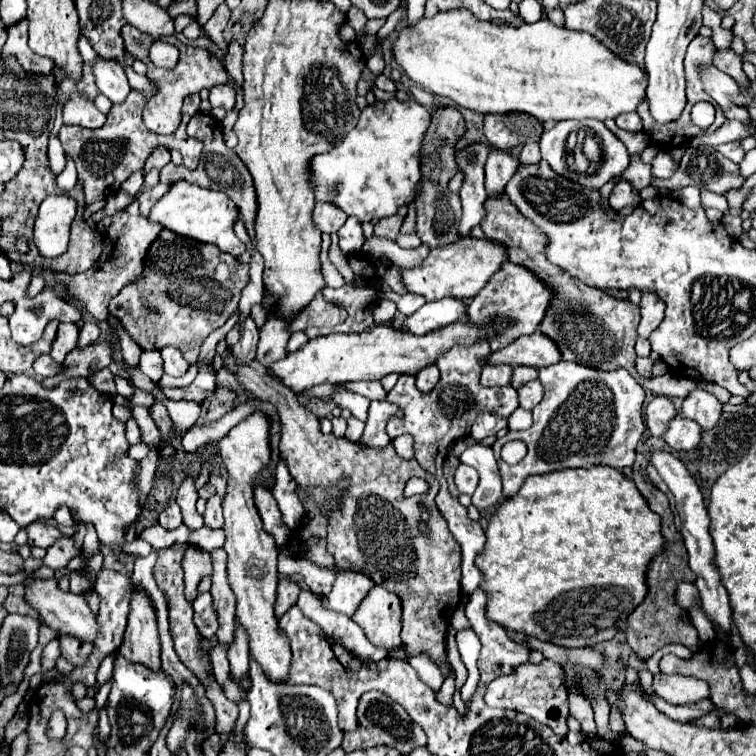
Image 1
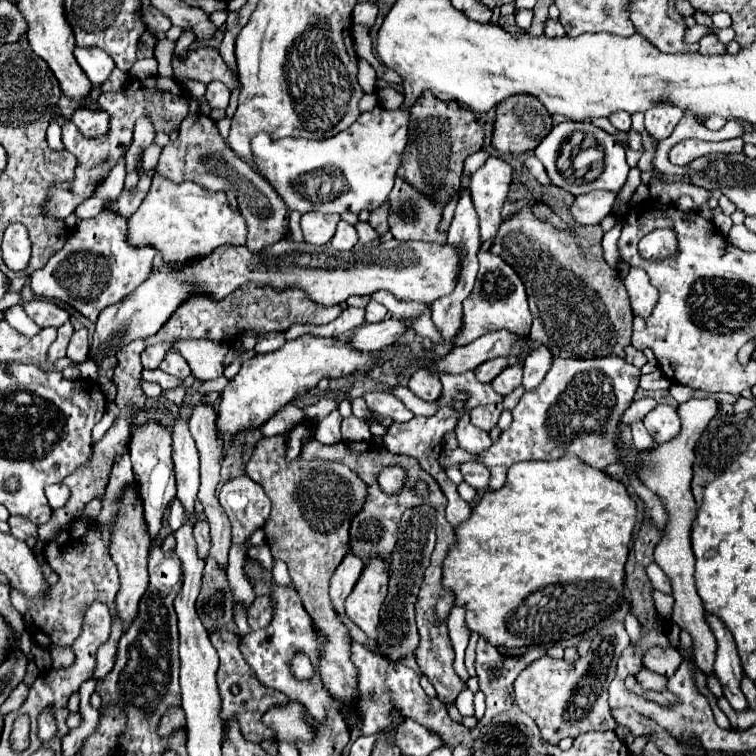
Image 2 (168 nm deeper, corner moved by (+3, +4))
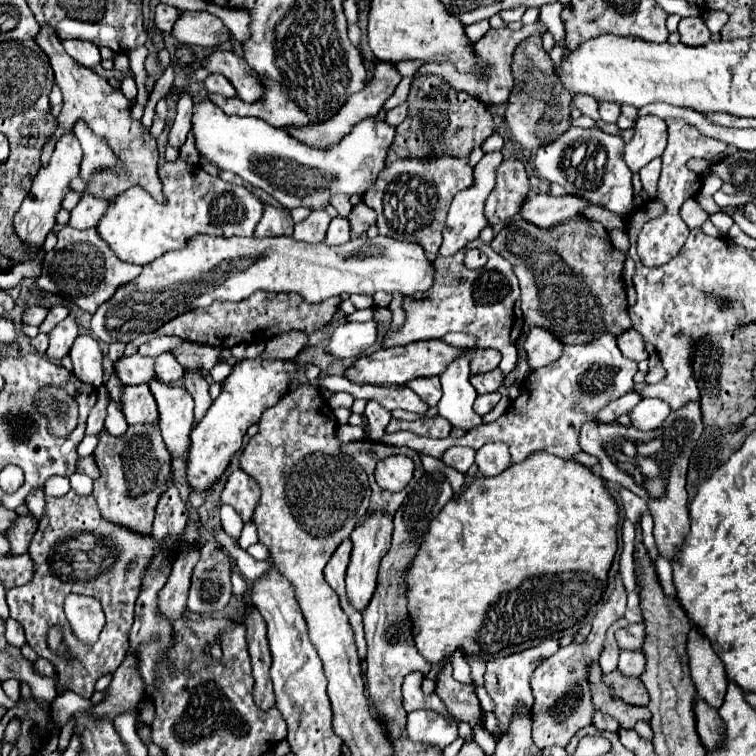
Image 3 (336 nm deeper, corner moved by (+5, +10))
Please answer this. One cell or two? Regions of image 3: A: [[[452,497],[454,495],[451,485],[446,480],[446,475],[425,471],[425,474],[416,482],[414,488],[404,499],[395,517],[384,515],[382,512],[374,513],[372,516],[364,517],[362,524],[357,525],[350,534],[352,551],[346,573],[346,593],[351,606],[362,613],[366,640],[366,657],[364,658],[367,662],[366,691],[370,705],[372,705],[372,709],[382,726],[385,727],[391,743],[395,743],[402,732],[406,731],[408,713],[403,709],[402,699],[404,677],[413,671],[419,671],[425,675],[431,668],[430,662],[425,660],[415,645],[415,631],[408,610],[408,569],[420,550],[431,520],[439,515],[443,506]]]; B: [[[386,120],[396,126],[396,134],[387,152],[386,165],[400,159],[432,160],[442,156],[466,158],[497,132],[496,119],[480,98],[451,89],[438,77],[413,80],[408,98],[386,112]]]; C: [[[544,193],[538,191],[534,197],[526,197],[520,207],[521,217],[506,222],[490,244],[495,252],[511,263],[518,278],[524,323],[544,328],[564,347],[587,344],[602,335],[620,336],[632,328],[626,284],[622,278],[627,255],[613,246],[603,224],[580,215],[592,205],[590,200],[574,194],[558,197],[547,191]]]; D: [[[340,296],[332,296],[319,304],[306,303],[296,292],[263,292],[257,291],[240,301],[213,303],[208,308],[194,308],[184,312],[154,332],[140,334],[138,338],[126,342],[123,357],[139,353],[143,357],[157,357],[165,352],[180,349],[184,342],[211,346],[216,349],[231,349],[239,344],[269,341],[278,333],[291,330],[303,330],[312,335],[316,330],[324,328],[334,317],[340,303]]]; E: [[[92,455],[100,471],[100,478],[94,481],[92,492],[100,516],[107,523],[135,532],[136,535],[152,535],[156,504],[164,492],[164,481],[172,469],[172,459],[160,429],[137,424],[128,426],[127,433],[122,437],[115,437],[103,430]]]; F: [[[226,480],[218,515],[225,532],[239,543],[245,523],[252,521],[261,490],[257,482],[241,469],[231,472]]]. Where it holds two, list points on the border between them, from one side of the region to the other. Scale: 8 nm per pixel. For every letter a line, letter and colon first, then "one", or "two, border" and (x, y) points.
A: two, border (392, 517), (391, 543), (380, 559), (376, 576), (376, 587), (362, 613)
B: two, border (406, 101), (407, 113), (405, 118), (396, 126)
C: two, border (579, 216), (556, 223), (550, 227), (541, 227), (521, 217)
D: two, border (184, 341), (174, 334), (156, 335), (145, 341), (137, 349), (138, 352)
E: one
F: two, border (222, 504), (230, 505), (244, 523)

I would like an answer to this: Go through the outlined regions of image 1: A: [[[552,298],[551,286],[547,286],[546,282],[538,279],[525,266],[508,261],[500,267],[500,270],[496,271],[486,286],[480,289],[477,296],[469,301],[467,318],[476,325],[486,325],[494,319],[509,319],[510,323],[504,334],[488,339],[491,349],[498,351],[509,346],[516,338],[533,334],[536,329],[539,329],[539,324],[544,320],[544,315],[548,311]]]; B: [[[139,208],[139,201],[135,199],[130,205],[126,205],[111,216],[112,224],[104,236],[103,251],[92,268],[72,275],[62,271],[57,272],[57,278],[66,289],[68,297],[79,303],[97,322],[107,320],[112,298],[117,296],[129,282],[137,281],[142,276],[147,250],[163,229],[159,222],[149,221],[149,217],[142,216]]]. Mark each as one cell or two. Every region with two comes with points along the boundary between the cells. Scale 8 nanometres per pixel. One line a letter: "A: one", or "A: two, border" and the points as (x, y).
A: one
B: one

